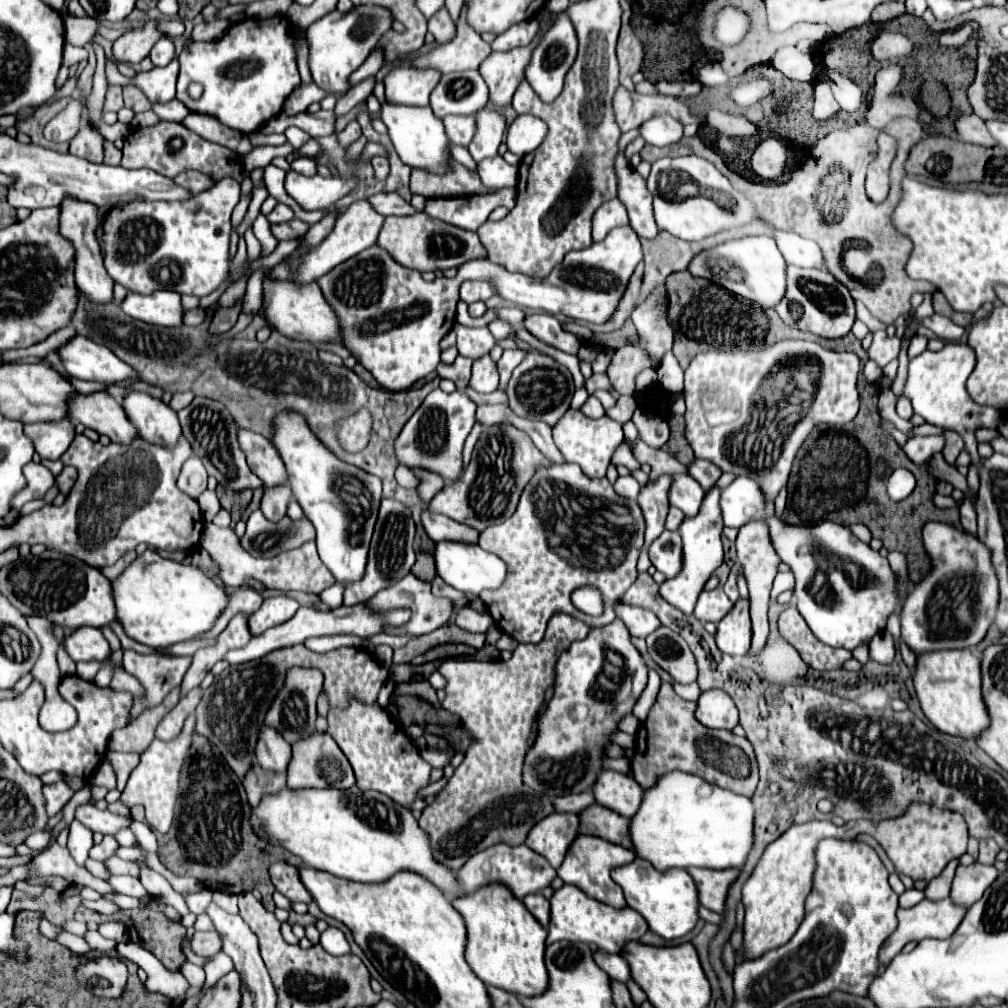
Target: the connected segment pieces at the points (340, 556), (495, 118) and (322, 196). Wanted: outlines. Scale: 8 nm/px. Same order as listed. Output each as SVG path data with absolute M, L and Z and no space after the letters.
M293 412L275 418L275 448L279 450L291 478L291 490L305 516L317 530L317 550L323 564L337 578L337 584L321 592L321 602L339 608L343 592L351 582L359 582L367 568L369 542L381 502L381 482L351 464L335 458L309 430L307 422Z
M487 106L477 114L477 134L469 144L469 154L475 162L481 162L497 154L505 128L505 118L495 108Z
M295 170L287 172L285 190L291 198L295 198L305 210L323 210L353 192L359 184L355 174L351 176L303 176Z

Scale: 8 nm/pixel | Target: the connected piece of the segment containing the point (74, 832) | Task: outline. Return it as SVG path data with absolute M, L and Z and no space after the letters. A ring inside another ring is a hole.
M73 820L71 828L69 828L67 848L79 866L85 866L91 846L93 846L93 832L87 826L83 826L79 820Z

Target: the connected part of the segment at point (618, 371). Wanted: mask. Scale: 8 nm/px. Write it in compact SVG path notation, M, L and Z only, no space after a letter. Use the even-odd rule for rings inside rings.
M623 346L623 348L615 350L607 376L619 394L631 394L635 390L637 374L646 368L656 370L655 358L649 356L645 350L639 350L633 346Z

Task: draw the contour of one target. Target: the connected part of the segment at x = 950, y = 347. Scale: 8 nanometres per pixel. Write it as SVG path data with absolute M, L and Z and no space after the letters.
M945 344L943 350L931 352L925 350L917 358L909 362L907 380L903 386L903 396L909 398L915 414L923 416L925 422L933 426L941 426L947 430L955 430L963 436L965 446L973 448L975 428L997 428L1001 422L1001 414L995 408L985 408L967 394L965 382L975 368L975 352L967 344Z

